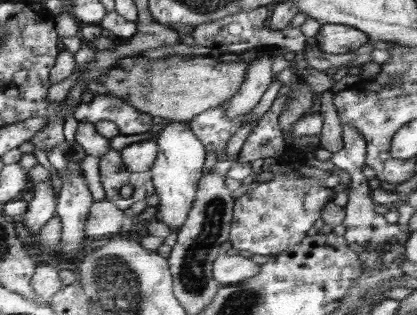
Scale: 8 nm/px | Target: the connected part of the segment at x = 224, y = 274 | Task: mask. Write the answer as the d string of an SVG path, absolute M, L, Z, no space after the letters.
M218 256L213 262L213 277L221 285L243 283L254 278L261 271L261 264L252 262L244 256Z

